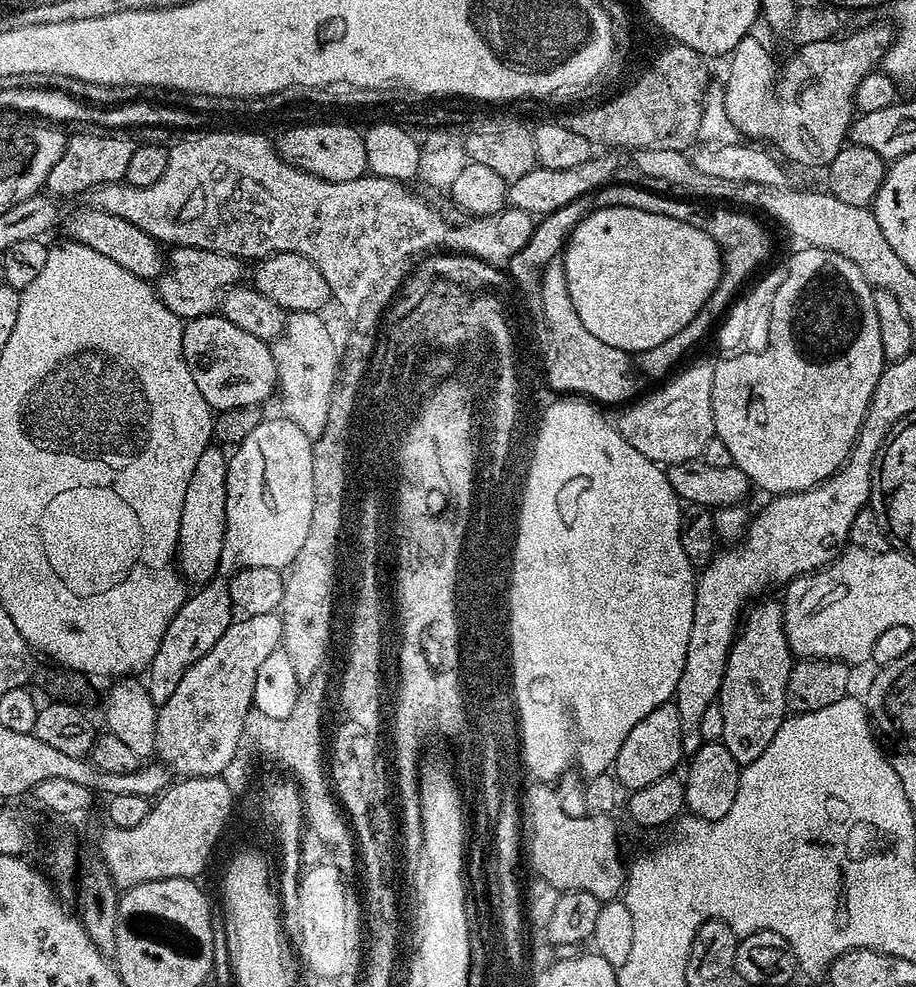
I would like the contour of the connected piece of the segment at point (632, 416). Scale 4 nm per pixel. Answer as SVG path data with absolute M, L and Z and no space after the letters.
M711 359L700 360L690 365L685 372L677 371L671 379L657 387L661 387L657 392L644 397L641 395L635 402L629 403L621 411L625 412L614 420L614 427L622 434L622 438L626 438L628 447L638 450L640 456L653 460L658 466L701 459L706 442L714 438L716 430L712 413L712 366Z

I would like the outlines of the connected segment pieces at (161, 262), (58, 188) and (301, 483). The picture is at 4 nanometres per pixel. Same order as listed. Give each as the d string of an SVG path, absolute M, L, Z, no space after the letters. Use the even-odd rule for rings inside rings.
M83 206L68 216L67 235L80 244L90 246L90 250L98 250L98 254L110 258L110 262L118 262L130 274L151 281L159 277L166 267L166 256L161 245L146 230L138 230L134 222L126 222L126 218L118 218L118 214L106 214L106 210L98 210L91 206Z
M96 130L84 131L88 132L67 137L62 154L49 170L46 188L53 197L74 196L97 184L119 184L124 180L126 166L130 166L130 157L138 147L137 141L132 141L128 136L120 136L124 134L101 134Z
M261 419L250 438L235 445L226 474L225 569L287 569L310 533L314 511L314 440L294 421Z

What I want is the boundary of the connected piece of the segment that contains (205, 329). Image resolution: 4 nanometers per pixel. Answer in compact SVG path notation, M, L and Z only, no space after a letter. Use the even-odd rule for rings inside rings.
M219 314L199 316L185 323L184 333L182 334L182 354L186 358L186 366L190 366L190 374L194 374L194 383L198 385L198 391L201 392L202 398L206 398L206 402L216 412L225 412L235 408L255 408L263 405L263 400L270 399L277 391L276 366L275 360L272 357L271 347L265 341L254 338L254 334L246 334L246 330L242 330L239 326L234 326L234 322L230 322L226 317Z

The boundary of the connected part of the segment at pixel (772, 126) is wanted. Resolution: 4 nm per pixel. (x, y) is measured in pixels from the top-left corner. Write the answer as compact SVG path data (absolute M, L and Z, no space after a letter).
M876 24L860 32L850 33L845 40L840 39L799 45L795 49L797 52L785 62L776 80L775 58L764 49L763 42L756 34L744 36L730 54L732 65L728 68L728 81L724 84L724 112L729 122L744 135L741 137L752 142L769 140L773 144L771 147L781 157L789 156L794 163L805 164L808 168L827 169L828 164L834 162L834 154L844 149L852 121L857 115L858 82L862 82L862 78L866 78L866 74L874 71L883 61L884 53L890 45L890 28L889 25L887 28L884 24Z

